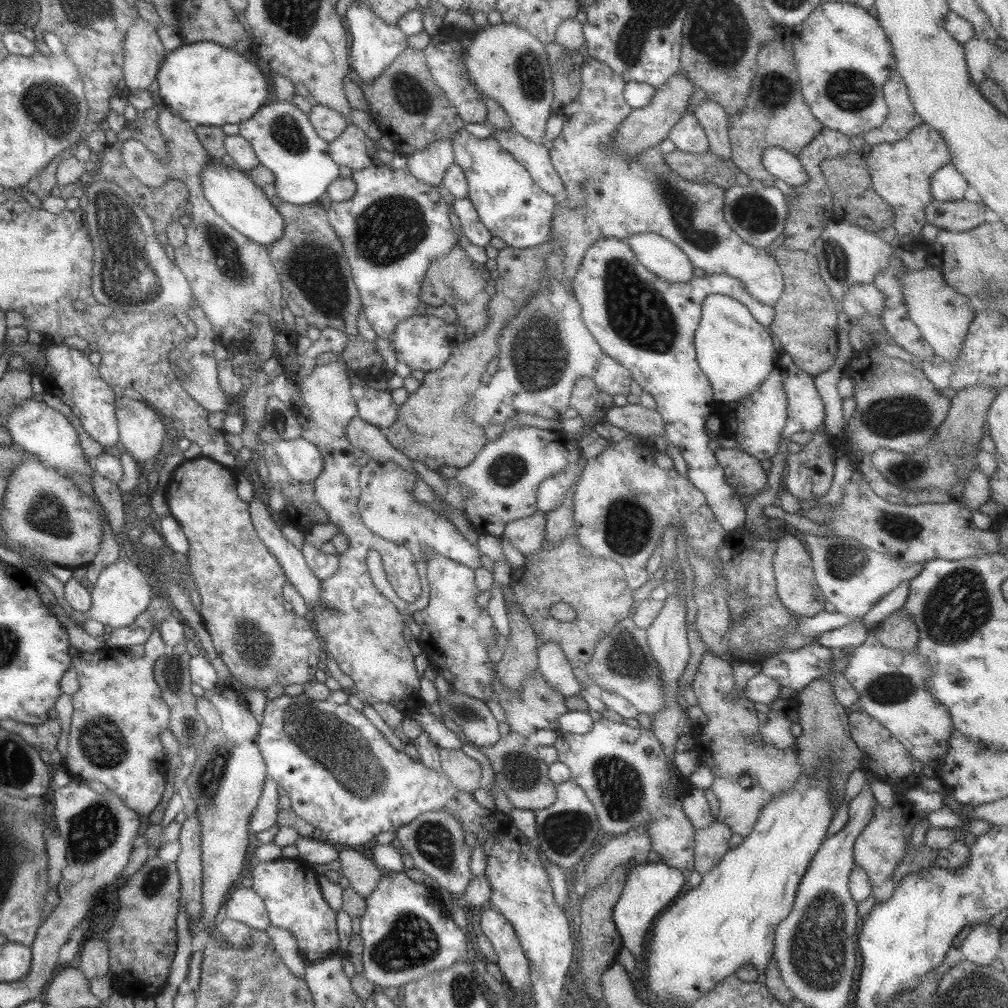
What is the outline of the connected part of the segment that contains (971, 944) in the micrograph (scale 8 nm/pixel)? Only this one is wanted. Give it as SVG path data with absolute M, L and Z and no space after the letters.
M987 923L974 924L959 947L962 958L978 966L991 965L998 957L1000 939L998 928Z

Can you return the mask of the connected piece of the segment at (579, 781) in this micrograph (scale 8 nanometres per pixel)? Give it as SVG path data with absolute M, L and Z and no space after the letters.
M601 718L592 723L591 731L587 734L569 734L556 730L556 740L552 746L557 752L557 761L570 770L569 779L582 788L585 796L591 801L603 832L620 835L637 825L643 825L649 835L651 850L659 856L659 862L679 870L694 870L695 829L685 817L681 804L681 799L689 794L692 786L688 778L680 773L675 778L677 782L671 782L669 758L662 754L661 744L649 729Z

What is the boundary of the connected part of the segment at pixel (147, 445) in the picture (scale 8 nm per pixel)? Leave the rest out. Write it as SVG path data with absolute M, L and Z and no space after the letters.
M126 395L115 398L113 405L119 441L126 452L140 465L149 458L159 458L161 444L167 437L159 412L141 399L127 398Z

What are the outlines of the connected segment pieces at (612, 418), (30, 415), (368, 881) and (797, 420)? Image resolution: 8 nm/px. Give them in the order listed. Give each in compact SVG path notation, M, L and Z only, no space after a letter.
M625 402L623 406L614 404L607 410L604 420L639 438L664 436L664 422L661 415L656 409L647 409L639 403Z
M29 397L19 405L11 405L5 417L5 424L13 445L27 451L39 462L48 464L50 468L54 468L69 479L72 478L73 473L90 478L93 461L89 462L84 456L77 432L59 411L47 406L43 401L37 402L33 397Z
M354 848L338 852L338 861L349 888L363 898L369 896L379 883L383 870L372 859L364 858Z
M785 352L776 362L785 389L787 420L781 431L782 441L797 432L814 432L824 422L822 400L813 385L813 375L803 372Z

